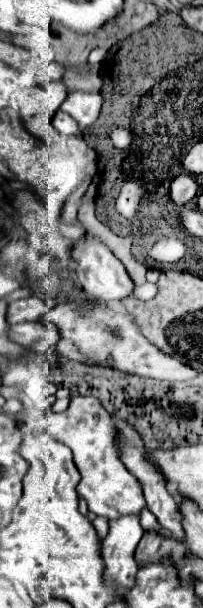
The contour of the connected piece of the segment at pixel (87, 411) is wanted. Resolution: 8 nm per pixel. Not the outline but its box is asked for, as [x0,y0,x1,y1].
[38,396,146,522]

